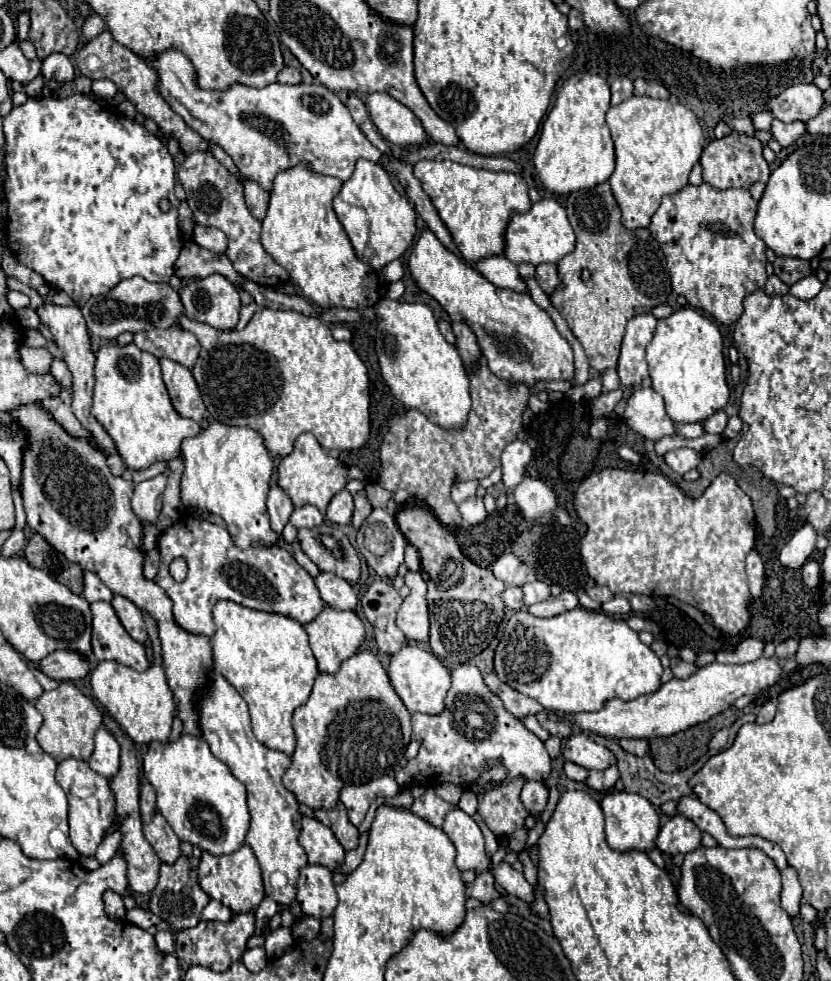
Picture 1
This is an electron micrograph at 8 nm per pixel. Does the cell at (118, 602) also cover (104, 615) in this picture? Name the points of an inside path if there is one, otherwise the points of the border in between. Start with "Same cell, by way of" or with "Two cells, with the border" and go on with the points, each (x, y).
Two cells, with the border (111, 603), (128, 635), (138, 643), (143, 644)

